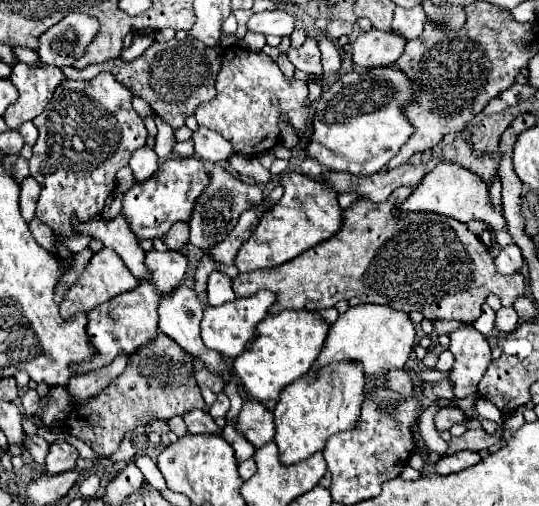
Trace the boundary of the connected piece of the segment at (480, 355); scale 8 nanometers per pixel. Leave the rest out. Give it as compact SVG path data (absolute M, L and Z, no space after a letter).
M462 324L450 334L450 352L456 358L450 374L454 396L466 398L478 394L478 382L490 362L490 346L486 338L472 324Z

